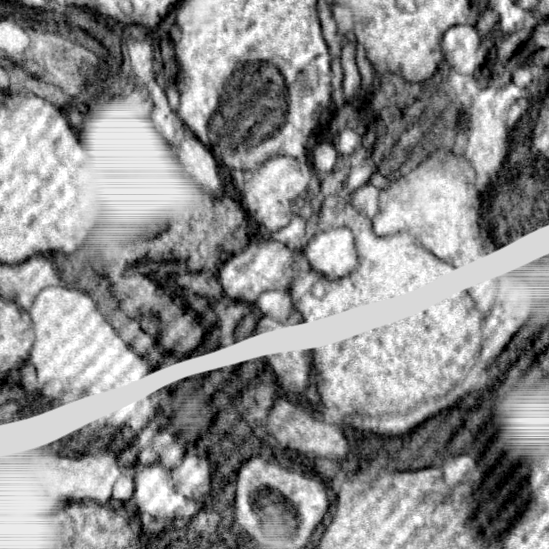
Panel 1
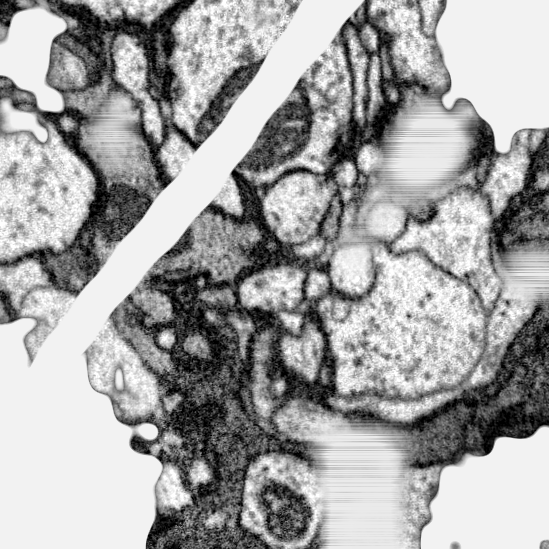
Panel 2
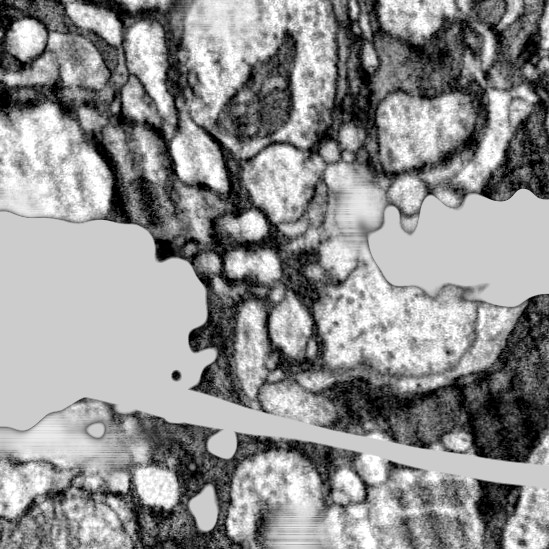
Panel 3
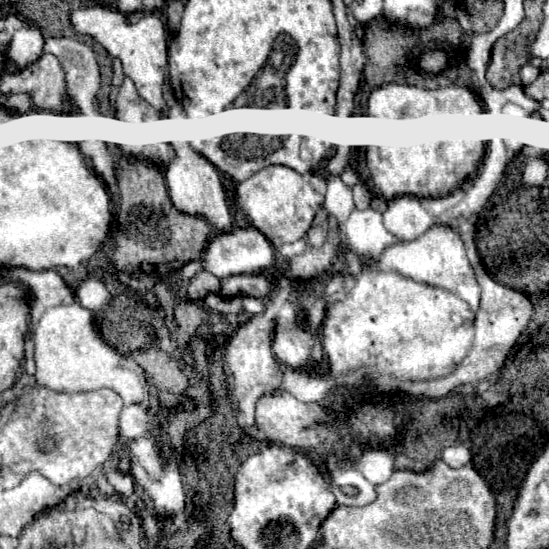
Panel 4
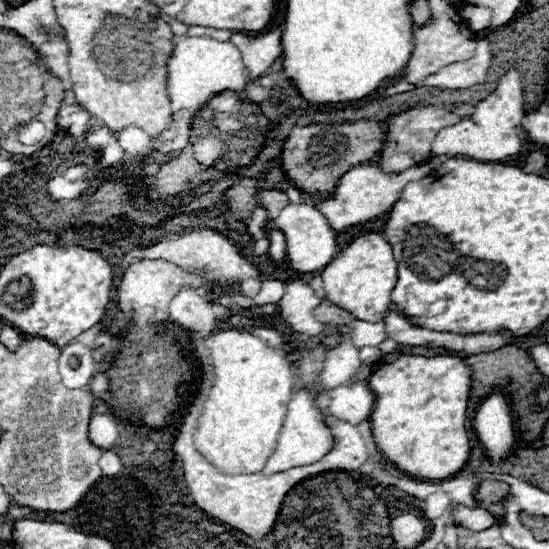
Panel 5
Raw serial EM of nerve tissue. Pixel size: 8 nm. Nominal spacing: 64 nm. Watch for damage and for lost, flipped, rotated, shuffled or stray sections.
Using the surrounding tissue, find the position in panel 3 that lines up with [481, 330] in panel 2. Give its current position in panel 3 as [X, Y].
[474, 321]

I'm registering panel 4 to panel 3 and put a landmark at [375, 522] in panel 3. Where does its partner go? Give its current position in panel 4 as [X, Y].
[377, 520]

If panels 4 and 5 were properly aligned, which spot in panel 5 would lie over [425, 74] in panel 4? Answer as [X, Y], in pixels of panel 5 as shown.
[472, 417]

